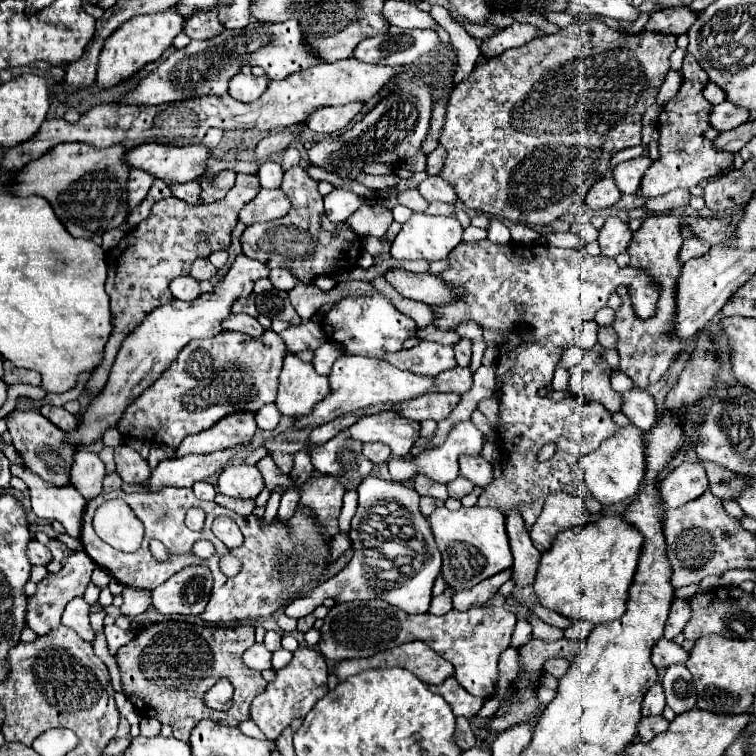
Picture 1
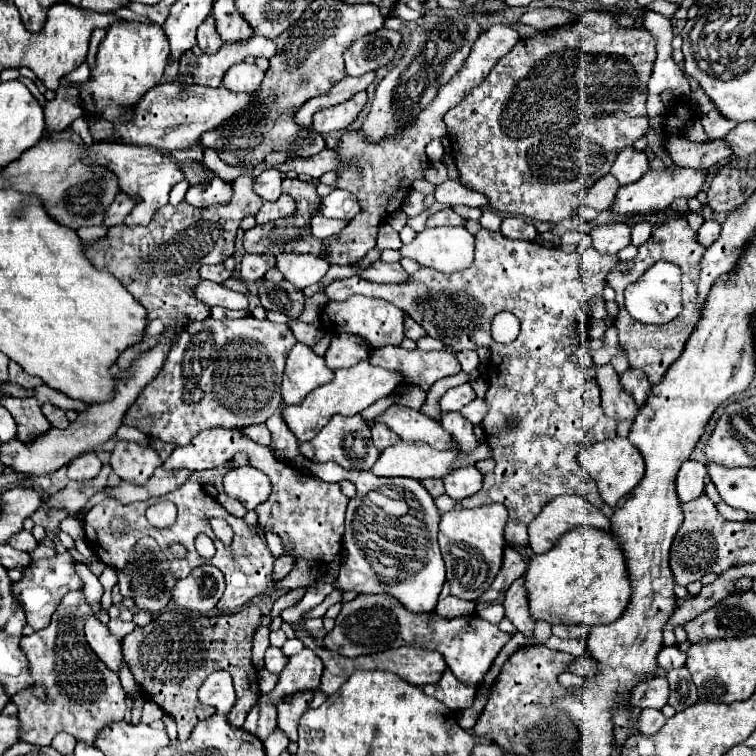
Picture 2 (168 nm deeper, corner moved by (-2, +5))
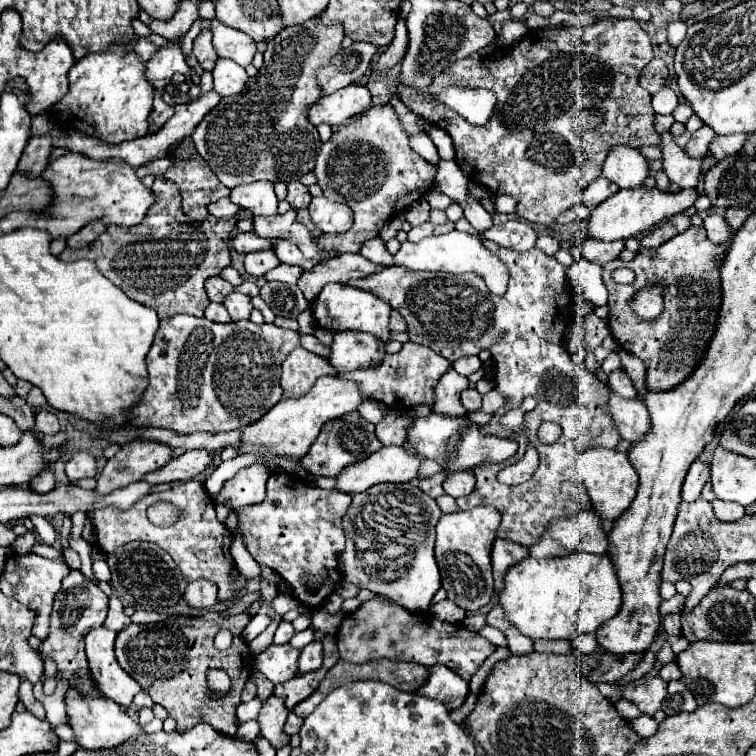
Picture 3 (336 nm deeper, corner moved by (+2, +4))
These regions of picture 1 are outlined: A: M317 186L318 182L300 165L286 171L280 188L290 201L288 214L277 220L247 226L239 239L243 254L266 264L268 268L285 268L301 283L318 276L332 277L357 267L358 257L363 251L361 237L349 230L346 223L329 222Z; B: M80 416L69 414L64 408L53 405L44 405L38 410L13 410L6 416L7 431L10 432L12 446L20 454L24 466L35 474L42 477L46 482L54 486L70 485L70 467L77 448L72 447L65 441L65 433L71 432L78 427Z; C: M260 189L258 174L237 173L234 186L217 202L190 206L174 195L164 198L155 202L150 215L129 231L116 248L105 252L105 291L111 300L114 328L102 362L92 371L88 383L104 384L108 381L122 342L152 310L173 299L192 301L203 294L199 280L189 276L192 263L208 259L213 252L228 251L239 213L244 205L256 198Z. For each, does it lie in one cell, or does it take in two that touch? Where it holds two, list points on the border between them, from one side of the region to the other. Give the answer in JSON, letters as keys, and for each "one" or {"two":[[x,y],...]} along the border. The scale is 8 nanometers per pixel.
{"A":"one","B":{"two":[[39,410],[49,421],[65,432]]},"C":{"two":[[188,276],[178,276],[169,284],[168,287],[173,298]]}}

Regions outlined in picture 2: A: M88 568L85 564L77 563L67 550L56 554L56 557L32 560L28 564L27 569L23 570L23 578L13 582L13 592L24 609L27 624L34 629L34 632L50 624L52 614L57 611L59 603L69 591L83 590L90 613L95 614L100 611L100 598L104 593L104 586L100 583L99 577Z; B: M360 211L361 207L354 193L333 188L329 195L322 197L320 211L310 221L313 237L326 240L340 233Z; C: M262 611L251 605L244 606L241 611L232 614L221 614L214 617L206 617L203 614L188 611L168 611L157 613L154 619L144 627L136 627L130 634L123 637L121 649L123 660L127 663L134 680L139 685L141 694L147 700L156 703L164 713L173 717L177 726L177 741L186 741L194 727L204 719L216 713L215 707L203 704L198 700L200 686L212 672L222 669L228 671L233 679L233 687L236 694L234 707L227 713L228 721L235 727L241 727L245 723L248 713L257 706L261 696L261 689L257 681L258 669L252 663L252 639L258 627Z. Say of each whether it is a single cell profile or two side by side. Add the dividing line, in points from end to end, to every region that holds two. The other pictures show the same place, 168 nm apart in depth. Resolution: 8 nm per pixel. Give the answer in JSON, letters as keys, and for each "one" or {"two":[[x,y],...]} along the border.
{"A":{"two":[[78,563],[75,568],[77,575],[83,582],[83,589]]},"B":{"two":[[319,211],[330,218],[345,219],[348,222]]},"C":"one"}

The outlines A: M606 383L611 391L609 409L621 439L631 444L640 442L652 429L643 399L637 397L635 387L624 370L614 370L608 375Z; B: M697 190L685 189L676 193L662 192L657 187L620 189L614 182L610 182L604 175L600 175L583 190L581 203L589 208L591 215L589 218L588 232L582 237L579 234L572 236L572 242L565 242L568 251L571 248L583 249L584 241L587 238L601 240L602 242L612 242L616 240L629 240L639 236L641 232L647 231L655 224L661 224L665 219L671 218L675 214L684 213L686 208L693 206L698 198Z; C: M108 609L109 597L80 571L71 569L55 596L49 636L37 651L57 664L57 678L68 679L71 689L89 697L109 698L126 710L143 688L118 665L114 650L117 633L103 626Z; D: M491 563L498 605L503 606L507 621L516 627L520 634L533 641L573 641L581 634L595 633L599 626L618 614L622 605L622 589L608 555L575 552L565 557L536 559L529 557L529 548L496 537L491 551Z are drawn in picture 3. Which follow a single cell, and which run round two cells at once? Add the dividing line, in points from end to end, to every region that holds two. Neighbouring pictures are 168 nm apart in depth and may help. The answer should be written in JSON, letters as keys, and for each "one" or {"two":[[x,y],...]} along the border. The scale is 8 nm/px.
{"A":{"two":[[611,393],[613,392],[627,398],[637,397]]},"B":{"two":[[621,189],[605,199],[590,210]]},"C":{"two":[[102,625],[94,627],[84,637],[87,669],[91,681],[101,696]]},"D":{"two":[[528,557],[524,557],[515,563],[503,575],[502,584],[496,593]]}}

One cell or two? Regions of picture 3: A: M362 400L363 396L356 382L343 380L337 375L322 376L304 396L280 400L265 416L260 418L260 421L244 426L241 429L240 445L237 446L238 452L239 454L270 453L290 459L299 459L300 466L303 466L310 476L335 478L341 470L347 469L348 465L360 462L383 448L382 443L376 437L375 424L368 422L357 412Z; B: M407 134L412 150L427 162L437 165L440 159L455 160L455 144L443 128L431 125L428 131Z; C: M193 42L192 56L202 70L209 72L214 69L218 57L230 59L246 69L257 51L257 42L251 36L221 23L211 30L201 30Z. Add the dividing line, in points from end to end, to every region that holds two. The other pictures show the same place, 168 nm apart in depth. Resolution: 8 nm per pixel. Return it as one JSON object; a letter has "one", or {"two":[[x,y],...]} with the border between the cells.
{"A":{"two":[[356,411],[352,410],[339,417],[330,419],[320,429],[310,447],[299,459]]},"B":{"two":[[427,131],[427,136],[441,158]]},"C":{"two":[[211,30],[213,48],[219,56]]}}

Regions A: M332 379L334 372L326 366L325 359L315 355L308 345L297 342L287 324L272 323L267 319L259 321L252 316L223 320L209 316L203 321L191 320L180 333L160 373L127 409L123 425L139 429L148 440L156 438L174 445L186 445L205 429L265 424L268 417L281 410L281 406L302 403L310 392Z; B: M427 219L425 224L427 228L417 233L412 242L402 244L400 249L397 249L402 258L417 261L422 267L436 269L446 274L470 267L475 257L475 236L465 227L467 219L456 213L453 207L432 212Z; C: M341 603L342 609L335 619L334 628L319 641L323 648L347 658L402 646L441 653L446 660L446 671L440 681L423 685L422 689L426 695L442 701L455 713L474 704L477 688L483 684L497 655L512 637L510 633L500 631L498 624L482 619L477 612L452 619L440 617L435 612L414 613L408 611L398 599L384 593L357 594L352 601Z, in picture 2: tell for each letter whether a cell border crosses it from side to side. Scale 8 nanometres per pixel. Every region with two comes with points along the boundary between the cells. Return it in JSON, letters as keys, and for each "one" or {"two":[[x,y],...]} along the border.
{"A":{"two":[[297,342],[287,352],[284,362],[280,384],[280,395],[283,405]]},"B":{"two":[[464,226],[445,224],[427,227]]},"C":{"two":[[447,669],[465,684],[470,684],[476,688]]}}

